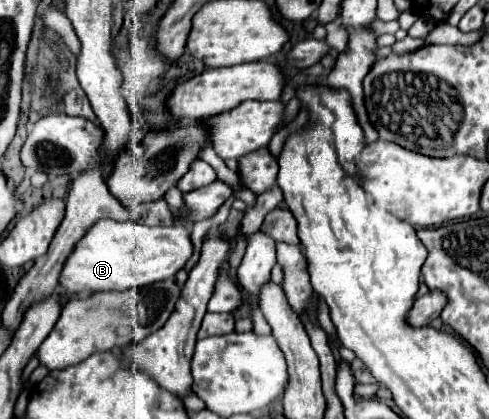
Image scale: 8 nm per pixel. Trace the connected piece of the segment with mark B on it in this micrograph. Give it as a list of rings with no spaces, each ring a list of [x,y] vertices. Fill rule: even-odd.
[[[99,219],[91,231],[75,245],[75,251],[67,257],[65,267],[61,269],[59,275],[59,285],[63,287],[65,293],[81,293],[81,291],[125,291],[125,289],[135,289],[141,285],[149,285],[161,279],[171,279],[175,273],[185,267],[187,259],[193,253],[193,245],[189,239],[189,231],[183,225],[171,225],[171,227],[147,227],[139,225],[133,221],[113,221],[113,219]]]

